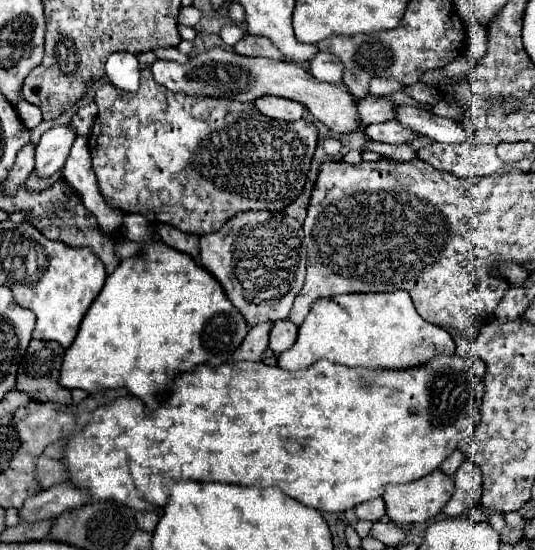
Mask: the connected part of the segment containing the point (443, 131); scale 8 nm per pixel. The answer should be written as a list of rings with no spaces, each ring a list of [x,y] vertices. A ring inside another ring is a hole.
[[[397,106],[397,120],[403,126],[409,126],[411,130],[429,136],[437,142],[447,142],[447,144],[459,144],[471,140],[471,130],[463,128],[459,122],[451,118],[443,118],[437,114],[431,114],[423,108],[415,106]]]

